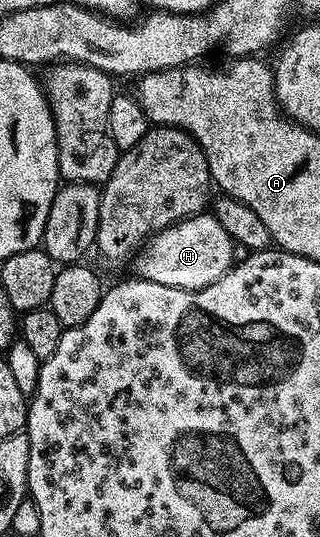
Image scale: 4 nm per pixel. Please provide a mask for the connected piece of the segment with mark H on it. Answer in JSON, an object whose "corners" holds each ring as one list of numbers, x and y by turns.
{"corners":[[213,214,188,216,153,236,134,257,135,275,141,280,158,282,182,290,202,290,232,269,238,256,233,238]]}

